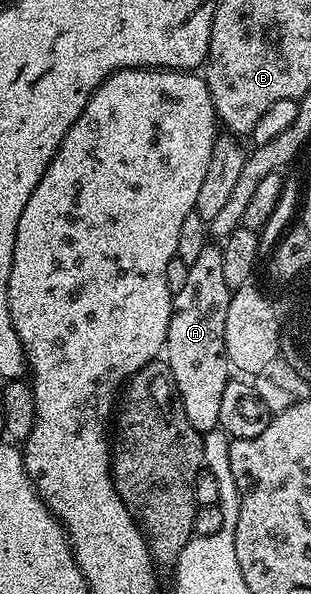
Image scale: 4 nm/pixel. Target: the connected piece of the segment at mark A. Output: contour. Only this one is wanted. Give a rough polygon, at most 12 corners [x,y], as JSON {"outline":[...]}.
{"outline":[[219,246],[187,265],[165,359],[185,418],[219,425],[229,379]]}

